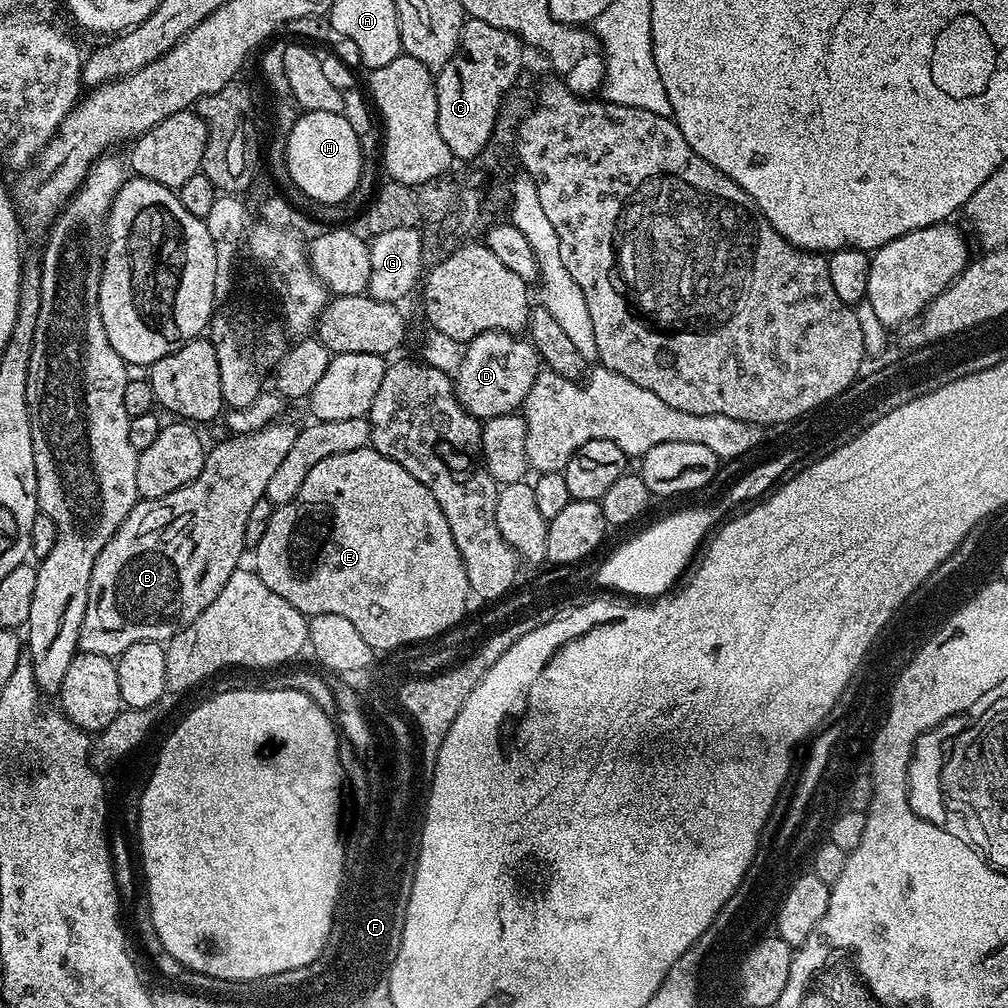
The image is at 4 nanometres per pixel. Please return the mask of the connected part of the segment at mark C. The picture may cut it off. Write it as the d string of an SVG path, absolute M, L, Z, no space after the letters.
M465 19L464 28L461 30L459 51L454 62L448 63L435 77L436 97L438 98L438 134L442 134L442 142L453 154L457 161L472 160L484 147L491 145L492 131L494 131L497 110L502 96L501 88L513 83L512 80L520 72L524 64L525 45L513 32L502 30L498 26L490 26L490 22Z

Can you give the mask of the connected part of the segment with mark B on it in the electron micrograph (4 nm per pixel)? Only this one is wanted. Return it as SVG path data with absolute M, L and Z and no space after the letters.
M277 419L257 432L229 435L229 440L213 448L211 445L204 458L202 474L198 474L194 482L174 490L174 494L166 494L166 498L140 500L132 507L130 514L126 514L126 522L118 526L114 538L102 546L102 554L98 554L94 562L79 651L115 658L124 653L126 646L134 646L134 642L167 642L222 594L222 586L226 586L230 574L241 567L246 552L244 535L250 509L254 502L265 499L264 491L270 477L278 470L282 458L286 458L290 446L294 446L297 425L284 419Z

